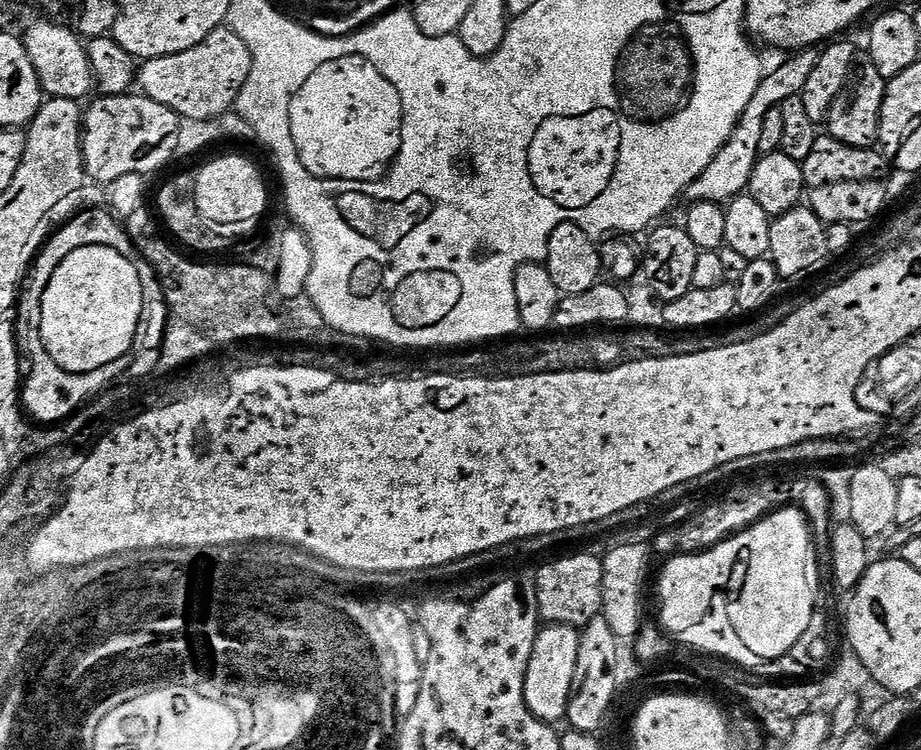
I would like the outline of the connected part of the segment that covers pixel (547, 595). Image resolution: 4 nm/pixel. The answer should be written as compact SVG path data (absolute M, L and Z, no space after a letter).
M580 552L577 556L564 556L561 560L552 560L536 572L536 605L541 621L545 625L565 624L582 630L594 617L602 612L602 570L604 561L599 555L591 556Z

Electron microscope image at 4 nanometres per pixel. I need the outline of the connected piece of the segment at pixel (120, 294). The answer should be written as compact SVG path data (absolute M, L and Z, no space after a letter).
M92 245L85 248L74 250L72 254L67 256L63 262L54 270L54 274L50 278L50 282L46 286L46 290L42 294L42 306L40 307L40 323L38 331L40 331L40 340L43 351L47 352L48 358L55 362L58 366L62 366L62 370L67 372L93 372L99 368L107 369L108 364L112 364L115 360L123 361L125 357L131 353L132 339L138 330L138 318L142 314L142 282L138 282L138 270L134 270L134 266L130 266L130 262L126 258L122 258L122 254L115 248L108 248L105 245Z

